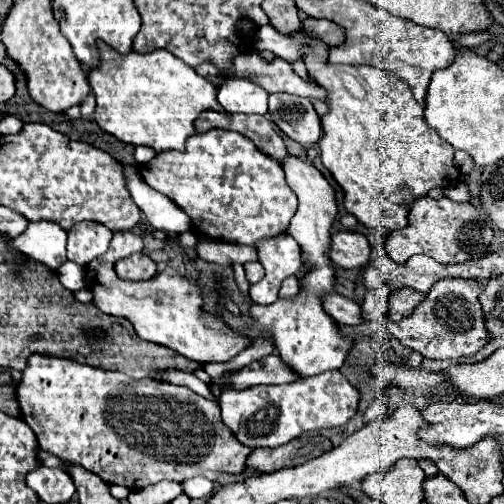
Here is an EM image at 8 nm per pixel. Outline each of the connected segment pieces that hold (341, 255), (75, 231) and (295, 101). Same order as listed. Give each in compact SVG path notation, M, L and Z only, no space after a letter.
M337 231L331 235L327 255L337 267L343 267L343 269L365 267L369 263L371 245L363 233Z
M91 221L77 223L67 233L67 259L83 267L87 267L89 261L97 259L99 255L103 255L109 249L109 241L113 237L113 231L105 229L105 225Z
M275 93L269 95L269 105L271 121L293 141L307 145L317 143L321 139L319 115L315 113L313 103L309 99L287 93Z

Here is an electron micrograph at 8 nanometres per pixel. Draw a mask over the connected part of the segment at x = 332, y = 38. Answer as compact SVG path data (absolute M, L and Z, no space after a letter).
M307 17L303 21L303 29L305 29L305 33L311 33L311 37L317 37L317 39L325 41L331 47L335 47L335 45L345 41L345 33L341 31L341 27L333 25L331 21L325 21L325 19Z

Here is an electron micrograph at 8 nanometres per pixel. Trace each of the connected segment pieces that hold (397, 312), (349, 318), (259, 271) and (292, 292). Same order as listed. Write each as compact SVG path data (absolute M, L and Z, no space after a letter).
M399 289L397 293L391 295L389 299L389 319L391 321L401 321L403 317L411 315L413 309L421 303L421 293L413 289Z
M335 291L333 293L323 293L321 303L323 303L325 313L329 313L337 323L359 325L363 321L361 319L361 307L353 299L347 299L347 297L343 297Z
M245 263L243 269L245 269L249 283L257 283L257 281L263 279L263 267L259 263Z
M291 275L291 277L287 277L287 279L283 281L281 291L279 291L279 297L291 299L291 297L295 297L297 293L299 293L299 281L297 281L297 277L295 277L295 275Z

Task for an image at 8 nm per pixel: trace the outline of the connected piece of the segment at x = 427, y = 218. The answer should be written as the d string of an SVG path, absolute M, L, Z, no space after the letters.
M419 197L411 205L409 225L389 235L389 239L385 241L385 250L387 255L400 265L417 254L433 257L439 263L463 263L485 255L491 241L493 241L491 221L485 219L481 211L477 211L471 203L455 203L447 197L441 199Z

